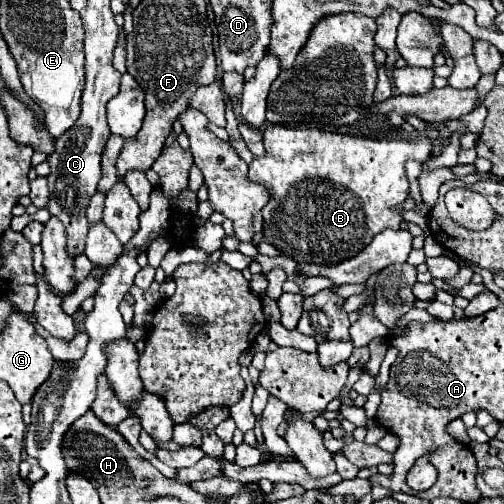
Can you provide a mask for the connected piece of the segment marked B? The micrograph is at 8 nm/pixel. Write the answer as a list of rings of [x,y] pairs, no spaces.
[[[268,124],[264,130],[264,158],[254,158],[248,170],[250,182],[268,186],[270,202],[262,208],[264,240],[280,250],[280,254],[300,262],[332,266],[340,264],[364,250],[372,238],[384,228],[398,228],[402,216],[394,212],[408,194],[410,184],[406,178],[406,160],[426,162],[432,152],[432,140],[422,136],[414,140],[368,140],[346,134],[322,132],[318,128],[290,128]]]

